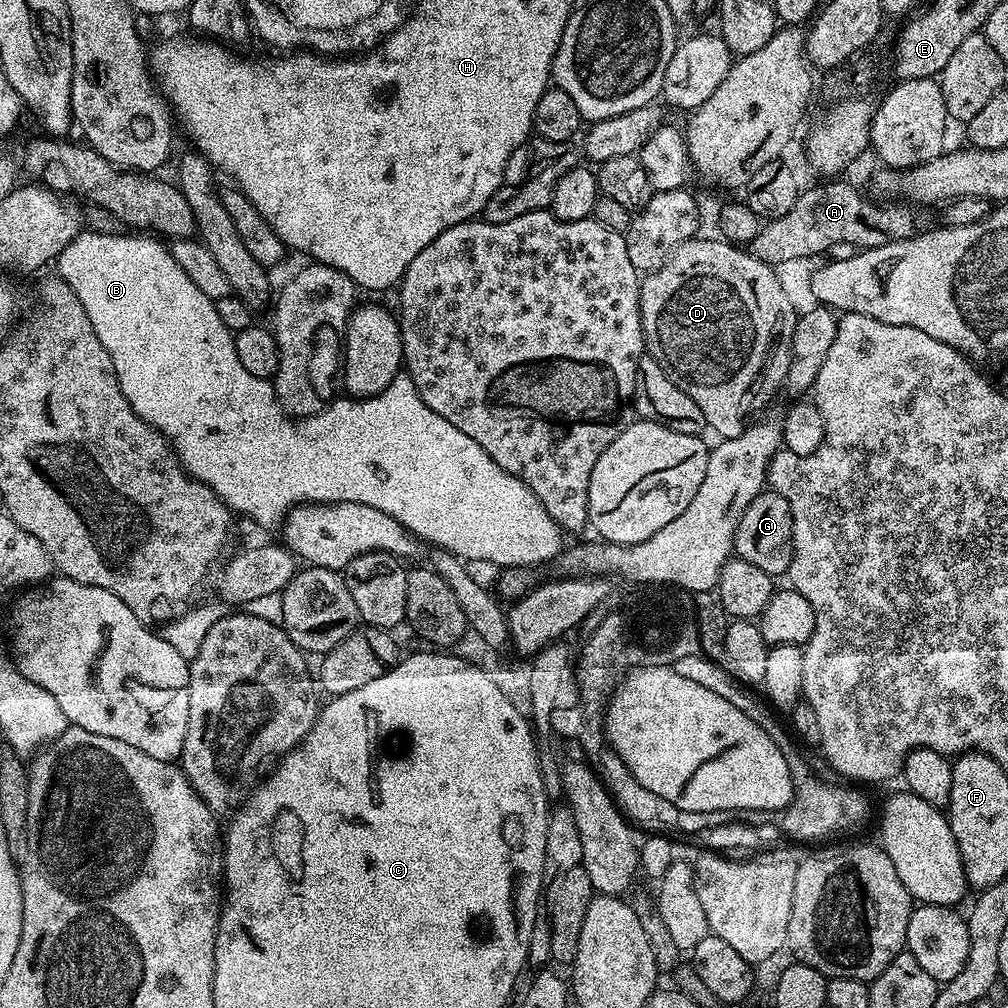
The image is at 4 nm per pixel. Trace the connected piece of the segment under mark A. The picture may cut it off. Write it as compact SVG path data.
M824 182L817 188L805 187L799 198L782 218L761 223L758 234L750 245L754 258L773 266L788 264L791 260L804 260L807 256L826 254L837 242L850 242L857 250L877 248L895 240L908 240L918 232L915 207L904 202L888 202L883 208L867 200L856 188L848 184Z

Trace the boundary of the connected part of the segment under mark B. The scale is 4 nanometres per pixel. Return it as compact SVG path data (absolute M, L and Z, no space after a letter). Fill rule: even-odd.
M81 231L79 236L72 240L66 250L62 250L54 261L55 271L74 290L78 302L82 302L82 310L86 310L86 318L90 318L90 326L94 326L94 334L98 334L98 342L106 346L106 354L110 354L112 365L118 378L118 386L122 394L130 402L134 414L142 418L152 428L157 428L172 446L172 451L180 460L180 465L189 476L193 476L198 482L210 486L214 494L222 503L227 504L233 513L241 512L249 516L256 524L264 528L279 529L286 517L293 510L306 504L337 504L338 502L358 502L366 506L374 506L374 510L382 510L382 514L390 514L393 518L408 529L413 536L419 538L425 545L432 544L437 549L444 549L460 557L464 562L472 559L489 561L501 569L523 568L531 569L531 564L544 564L547 560L555 561L565 551L565 533L560 525L546 514L542 502L538 502L536 495L514 474L502 470L486 450L474 438L466 438L458 426L450 426L446 418L434 414L426 402L418 394L414 382L406 374L398 375L386 390L382 390L377 396L363 398L333 399L324 409L313 416L305 416L300 419L293 418L285 413L283 406L276 401L276 389L272 380L254 378L250 370L242 367L242 361L238 359L236 349L236 337L234 333L218 318L216 301L210 299L194 282L190 282L190 274L174 262L171 251L164 248L157 239L146 234L128 234L132 236L120 236L115 232Z

